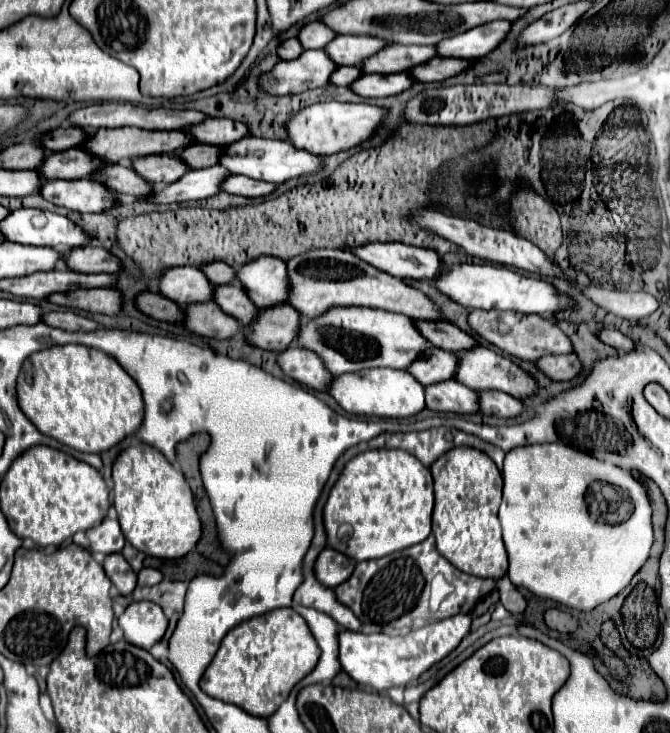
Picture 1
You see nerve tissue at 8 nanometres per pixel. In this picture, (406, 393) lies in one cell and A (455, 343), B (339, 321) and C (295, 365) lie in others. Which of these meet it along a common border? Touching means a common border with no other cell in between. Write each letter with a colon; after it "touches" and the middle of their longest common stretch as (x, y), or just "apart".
A: apart
B: touches (370, 368)
C: touches (329, 383)

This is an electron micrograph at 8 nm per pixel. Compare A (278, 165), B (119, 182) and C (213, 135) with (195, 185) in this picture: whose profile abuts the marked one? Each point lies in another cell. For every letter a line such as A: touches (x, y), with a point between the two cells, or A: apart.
A: touches (224, 167)
B: touches (150, 195)
C: apart

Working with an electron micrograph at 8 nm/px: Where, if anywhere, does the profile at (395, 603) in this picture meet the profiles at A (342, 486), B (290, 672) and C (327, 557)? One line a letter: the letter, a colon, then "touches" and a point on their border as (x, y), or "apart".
A: touches (394, 551)
B: apart
C: touches (348, 578)

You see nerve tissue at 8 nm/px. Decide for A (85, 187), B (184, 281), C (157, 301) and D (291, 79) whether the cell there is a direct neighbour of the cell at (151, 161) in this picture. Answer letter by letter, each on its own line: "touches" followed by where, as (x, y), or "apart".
A: apart
B: apart
C: apart
D: apart

